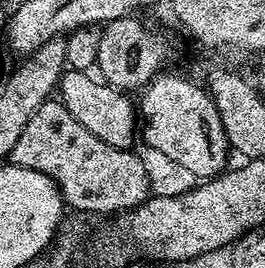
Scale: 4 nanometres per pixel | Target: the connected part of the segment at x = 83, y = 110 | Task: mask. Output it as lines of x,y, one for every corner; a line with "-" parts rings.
68,68
60,78
58,87
58,100
82,124
82,128
94,132
102,144
110,144
110,148
119,150
132,150
135,142
138,142
138,106
132,102
127,93
109,86
103,81
95,82
91,73
83,70

